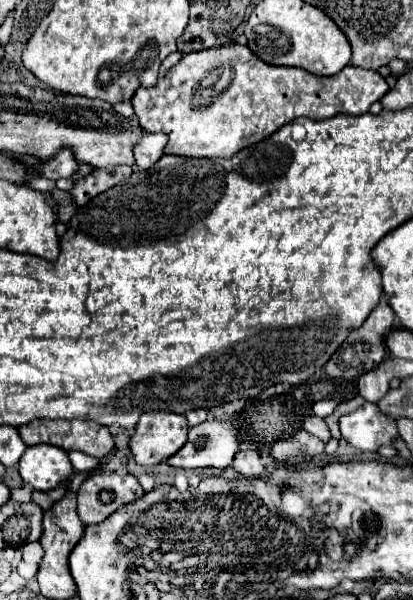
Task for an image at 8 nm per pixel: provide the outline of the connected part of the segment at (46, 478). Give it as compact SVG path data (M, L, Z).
M54 445L26 447L24 457L20 459L20 475L22 475L22 479L24 479L24 483L34 487L36 491L56 489L56 487L64 485L72 477L72 473L74 473L74 469L72 469L72 463L68 459L68 453L64 453L64 449L56 449Z

